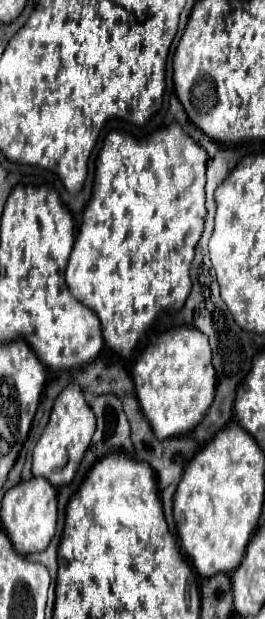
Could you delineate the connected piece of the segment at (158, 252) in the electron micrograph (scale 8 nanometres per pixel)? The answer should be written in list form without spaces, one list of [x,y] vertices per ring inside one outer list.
[[[178,123],[142,141],[118,131],[104,139],[96,161],[92,197],[84,209],[78,239],[66,267],[66,283],[76,299],[96,311],[106,345],[122,357],[132,353],[160,311],[180,309],[190,293],[190,267],[206,221],[206,161],[206,151]]]

